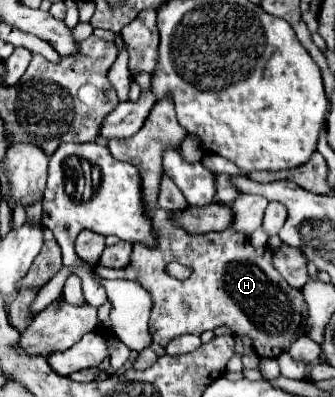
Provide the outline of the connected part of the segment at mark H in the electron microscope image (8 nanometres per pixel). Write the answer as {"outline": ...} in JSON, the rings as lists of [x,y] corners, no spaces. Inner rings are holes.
{"outline":[[[157,209],[152,217],[153,234],[157,236],[157,247],[148,247],[141,243],[133,245],[133,259],[129,267],[123,269],[109,269],[97,265],[97,273],[105,279],[133,279],[139,281],[147,291],[153,295],[153,311],[149,321],[149,331],[153,335],[153,343],[165,347],[171,339],[193,333],[201,335],[203,331],[214,330],[215,327],[229,327],[237,335],[245,335],[253,341],[255,351],[259,357],[279,357],[289,349],[289,345],[305,333],[307,327],[307,303],[301,291],[289,287],[279,271],[271,263],[271,251],[253,249],[247,235],[237,233],[233,229],[205,233],[205,235],[189,235],[177,223],[171,223],[169,213]],[[171,261],[181,261],[183,265],[191,267],[193,273],[189,279],[177,281],[169,279],[165,273],[165,265]]]}

